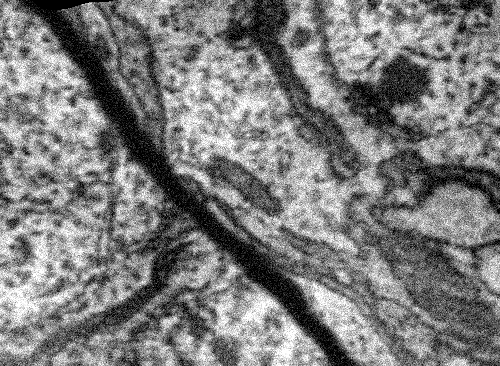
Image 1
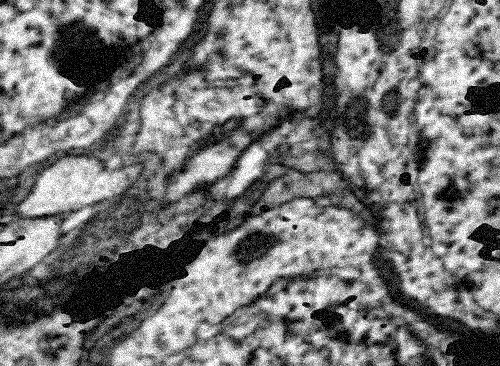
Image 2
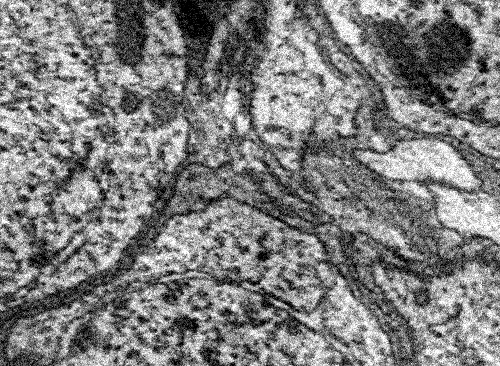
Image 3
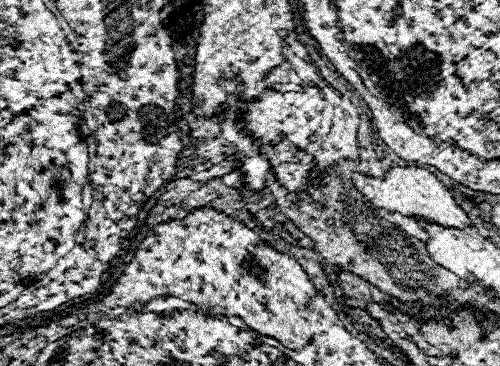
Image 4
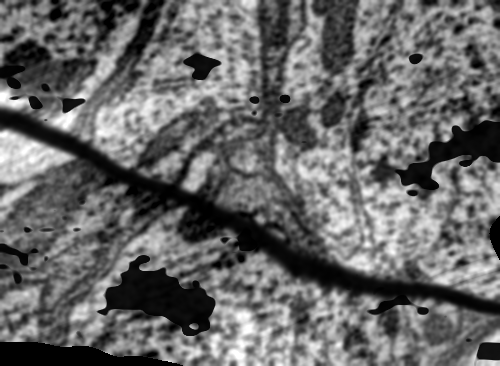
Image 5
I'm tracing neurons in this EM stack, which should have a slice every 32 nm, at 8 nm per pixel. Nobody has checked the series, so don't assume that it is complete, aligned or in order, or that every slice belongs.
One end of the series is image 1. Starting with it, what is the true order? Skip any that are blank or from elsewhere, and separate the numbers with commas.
1, 5, 2, 4, 3

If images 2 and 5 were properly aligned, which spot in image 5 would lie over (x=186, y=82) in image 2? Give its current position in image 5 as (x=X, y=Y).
(x=136, y=88)

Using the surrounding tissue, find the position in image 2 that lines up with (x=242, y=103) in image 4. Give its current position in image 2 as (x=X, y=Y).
(x=271, y=97)

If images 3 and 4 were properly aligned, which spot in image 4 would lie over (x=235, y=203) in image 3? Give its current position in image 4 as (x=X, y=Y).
(x=216, y=211)

